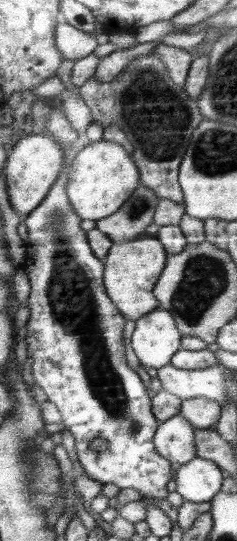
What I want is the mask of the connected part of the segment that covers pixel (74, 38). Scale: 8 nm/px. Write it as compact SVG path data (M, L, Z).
M66 22L56 29L56 43L61 56L74 62L92 54L99 45L96 34L83 32Z

